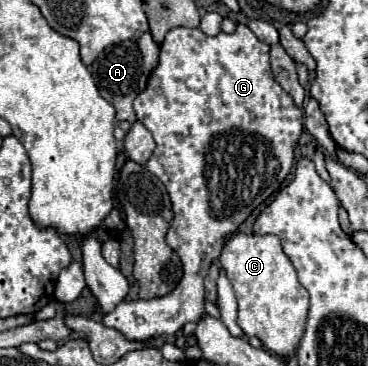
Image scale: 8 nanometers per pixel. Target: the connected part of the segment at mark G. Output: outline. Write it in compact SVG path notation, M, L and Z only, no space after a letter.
M239 24L237 30L233 34L225 34L225 32L219 32L217 36L207 36L203 34L199 28L173 28L163 44L161 44L161 56L159 56L159 64L155 66L155 70L151 72L149 80L147 80L147 86L139 92L139 96L135 98L135 114L137 114L137 120L153 134L153 140L157 144L153 156L147 160L145 168L149 172L153 172L167 188L169 192L169 198L171 198L171 204L173 204L173 220L171 220L171 226L169 226L169 232L165 236L167 244L171 246L173 252L177 252L177 256L181 258L183 262L183 278L181 282L177 284L177 288L173 292L169 292L167 296L161 296L161 298L153 298L153 300L133 300L133 302L121 302L113 312L105 314L103 318L103 324L105 326L111 326L111 328L117 328L125 338L129 340L147 340L147 338L153 338L153 336L163 336L163 334L175 334L177 330L181 330L187 322L197 322L201 318L201 312L205 312L203 304L205 304L205 294L203 294L203 278L207 276L207 270L211 266L213 260L219 258L221 254L221 248L225 244L225 238L235 234L235 230L245 222L245 218L257 208L261 206L265 200L269 200L281 186L281 182L289 176L291 168L293 168L293 162L295 162L295 144L303 132L303 110L299 106L295 106L293 98L275 82L275 78L271 76L271 66L269 66L269 44L261 42L255 38L255 34L245 26L245 24Z

